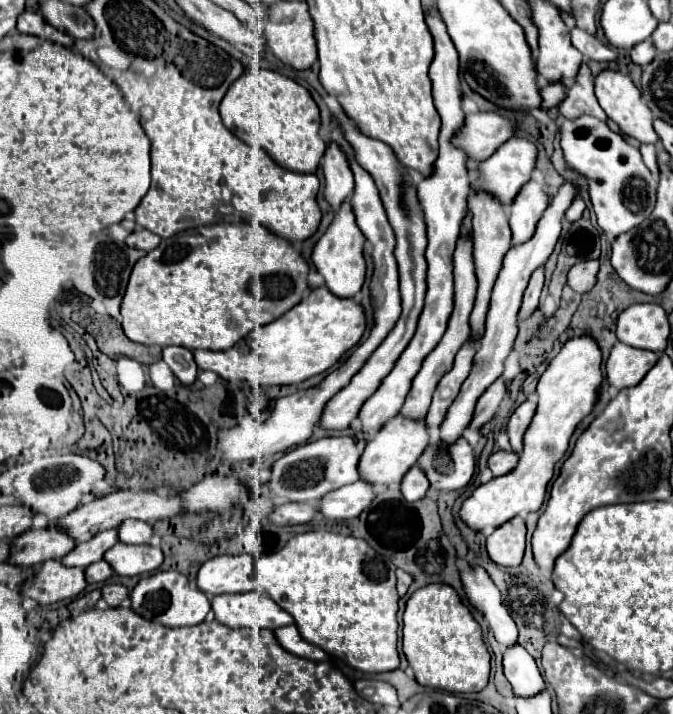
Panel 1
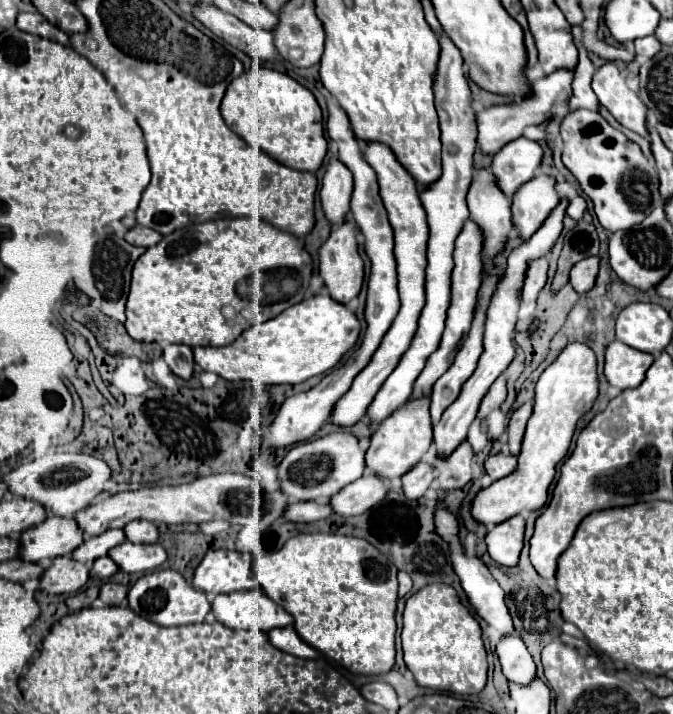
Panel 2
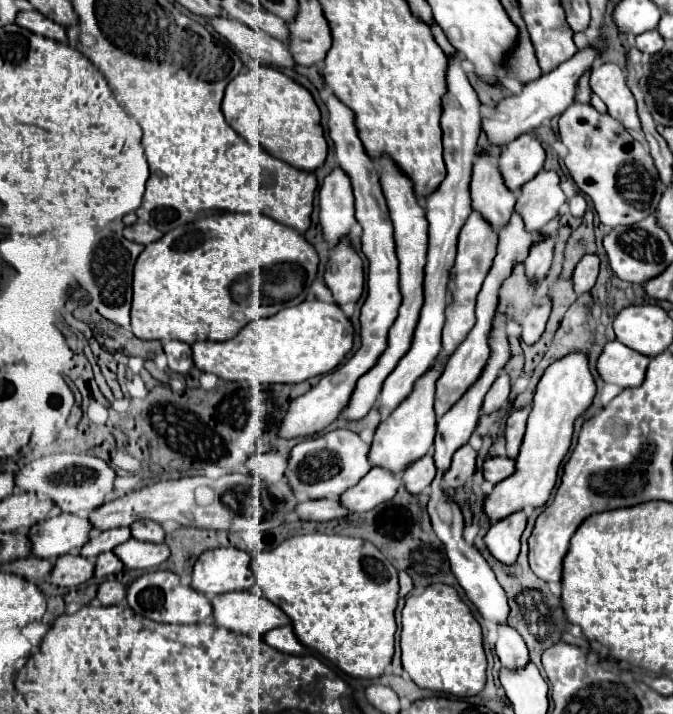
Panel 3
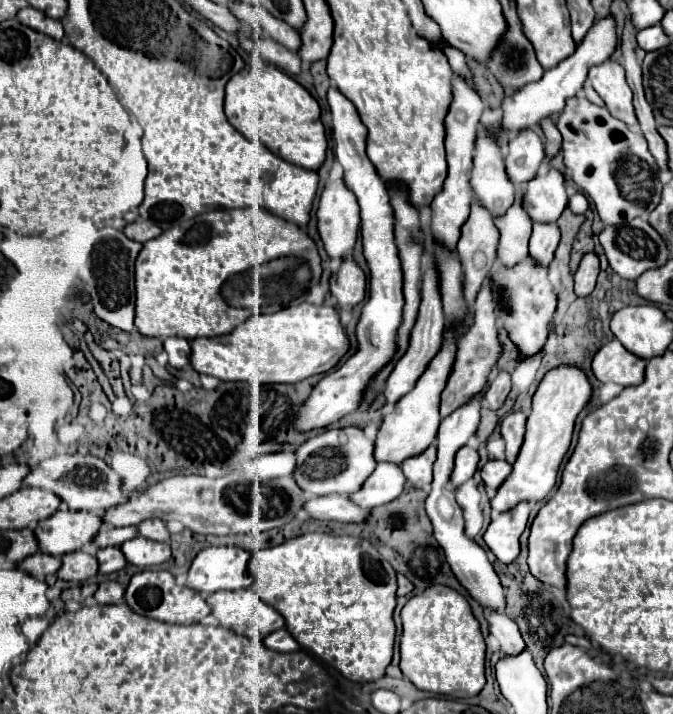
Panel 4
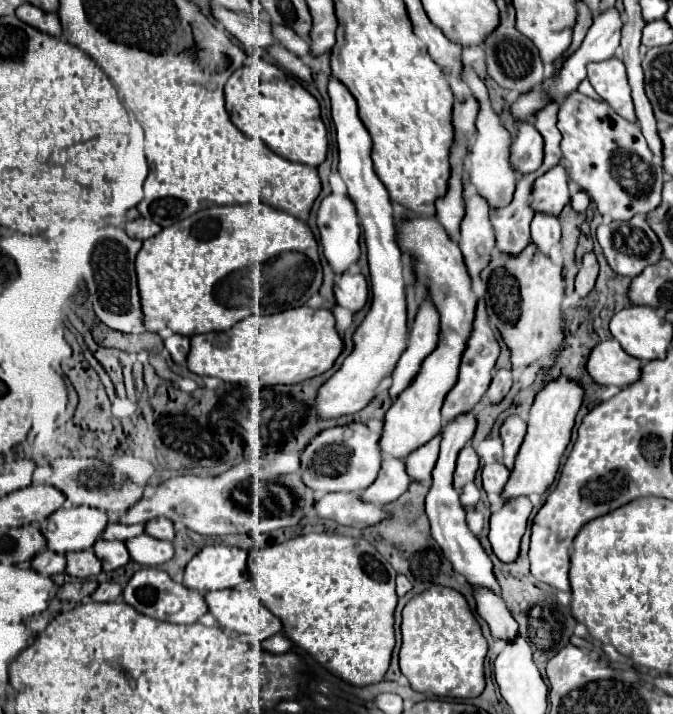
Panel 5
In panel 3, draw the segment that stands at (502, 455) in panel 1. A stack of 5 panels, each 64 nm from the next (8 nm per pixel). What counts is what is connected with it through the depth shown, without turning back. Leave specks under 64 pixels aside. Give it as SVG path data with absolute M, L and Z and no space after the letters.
M494 456L494 458L486 458L486 462L484 462L484 478L486 478L490 484L502 482L502 480L508 478L512 472L514 472L514 460L510 460L510 458Z

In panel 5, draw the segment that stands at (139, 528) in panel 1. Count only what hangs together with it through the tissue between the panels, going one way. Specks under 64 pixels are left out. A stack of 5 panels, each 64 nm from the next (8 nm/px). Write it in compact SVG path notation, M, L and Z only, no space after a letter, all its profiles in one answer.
M154 518L150 522L146 522L146 534L158 538L158 540L167 540L172 542L174 540L174 524L166 518Z

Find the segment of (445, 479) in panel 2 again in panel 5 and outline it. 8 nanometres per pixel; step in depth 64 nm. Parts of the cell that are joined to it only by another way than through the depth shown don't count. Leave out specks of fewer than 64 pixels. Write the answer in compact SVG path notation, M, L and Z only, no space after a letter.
M466 444L462 448L462 452L458 454L458 462L456 462L456 472L454 472L454 488L460 492L464 488L466 482L472 482L476 472L478 472L478 456L474 452L474 448L470 444Z

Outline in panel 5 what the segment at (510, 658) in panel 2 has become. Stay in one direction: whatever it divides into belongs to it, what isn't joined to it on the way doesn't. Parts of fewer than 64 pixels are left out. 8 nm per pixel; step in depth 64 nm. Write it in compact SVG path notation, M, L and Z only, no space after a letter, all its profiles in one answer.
M472 586L472 594L476 600L476 610L482 620L488 622L492 634L500 640L512 640L518 634L518 624L508 612L502 596L482 586Z

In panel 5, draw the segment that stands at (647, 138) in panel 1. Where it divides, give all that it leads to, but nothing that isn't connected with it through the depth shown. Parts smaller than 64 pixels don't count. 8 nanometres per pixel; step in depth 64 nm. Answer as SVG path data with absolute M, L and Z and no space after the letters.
M610 58L604 62L590 62L588 64L588 80L594 86L596 94L612 106L612 110L626 120L634 122L634 104L630 96L630 84L626 78L626 68L622 60Z

